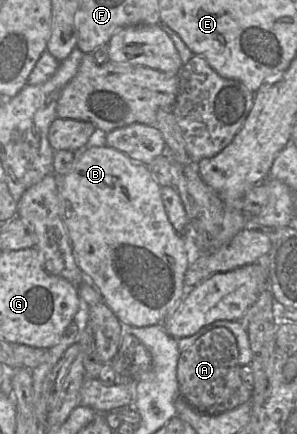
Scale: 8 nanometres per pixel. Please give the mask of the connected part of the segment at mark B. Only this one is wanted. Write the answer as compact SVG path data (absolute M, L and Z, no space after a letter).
M106 143L89 145L78 153L78 159L69 172L65 174L54 174L54 178L59 199L60 215L67 229L76 263L83 273L86 273L92 278L105 304L117 316L121 324L146 327L163 323L169 314L177 309L178 303L187 291L184 277L190 263L184 240L173 228L165 211L161 197L162 187L154 179L148 165L131 159L125 153L106 145Z

